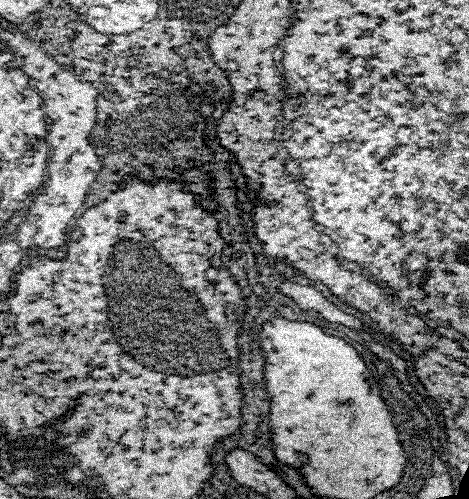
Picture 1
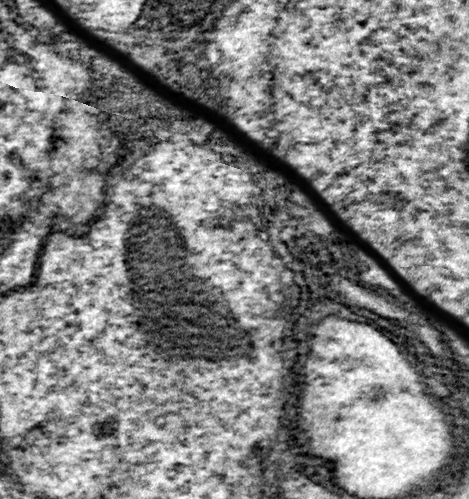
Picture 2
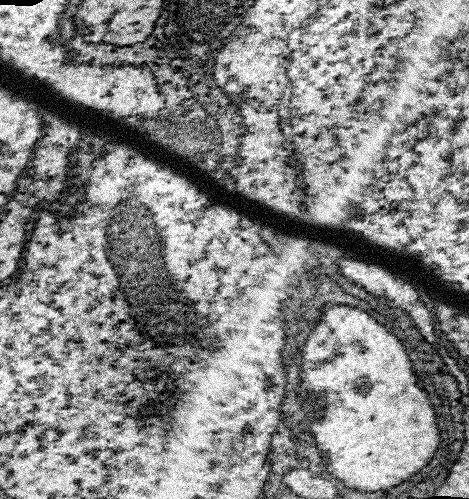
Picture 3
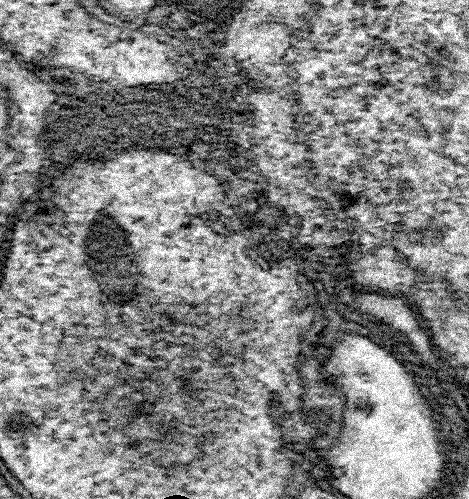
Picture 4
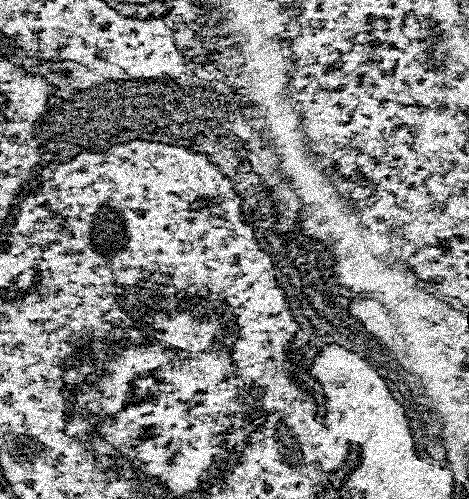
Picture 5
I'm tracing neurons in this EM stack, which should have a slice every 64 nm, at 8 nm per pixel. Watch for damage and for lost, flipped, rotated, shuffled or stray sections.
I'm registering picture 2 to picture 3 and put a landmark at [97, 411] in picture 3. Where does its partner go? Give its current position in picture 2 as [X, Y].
[117, 408]

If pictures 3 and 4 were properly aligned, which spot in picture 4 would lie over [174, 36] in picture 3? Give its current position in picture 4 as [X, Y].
[173, 16]

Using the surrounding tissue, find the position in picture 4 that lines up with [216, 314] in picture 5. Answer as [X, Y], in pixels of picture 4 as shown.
[244, 308]

